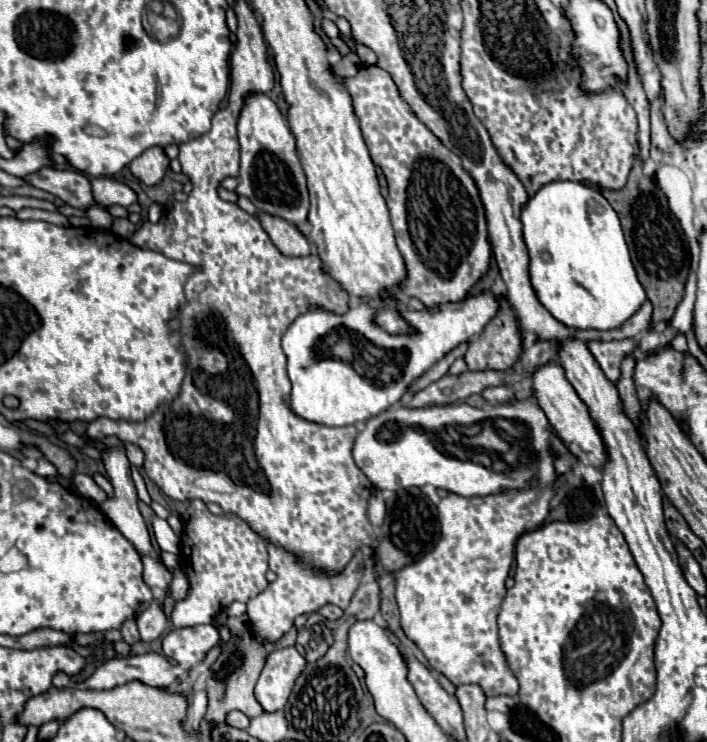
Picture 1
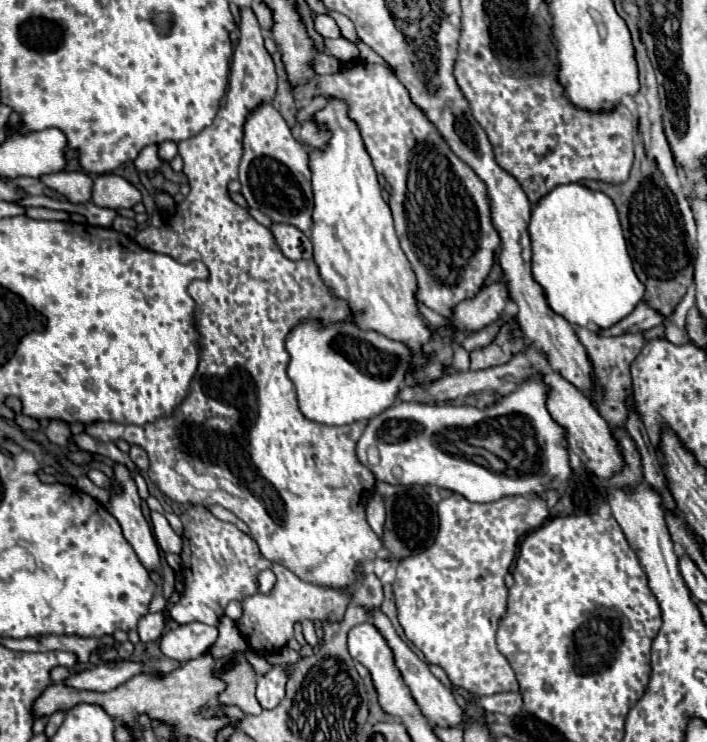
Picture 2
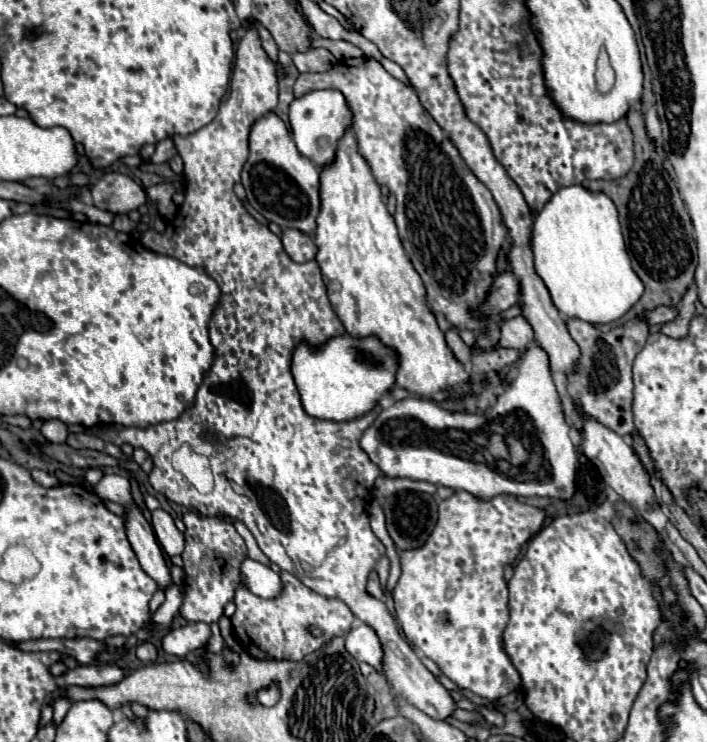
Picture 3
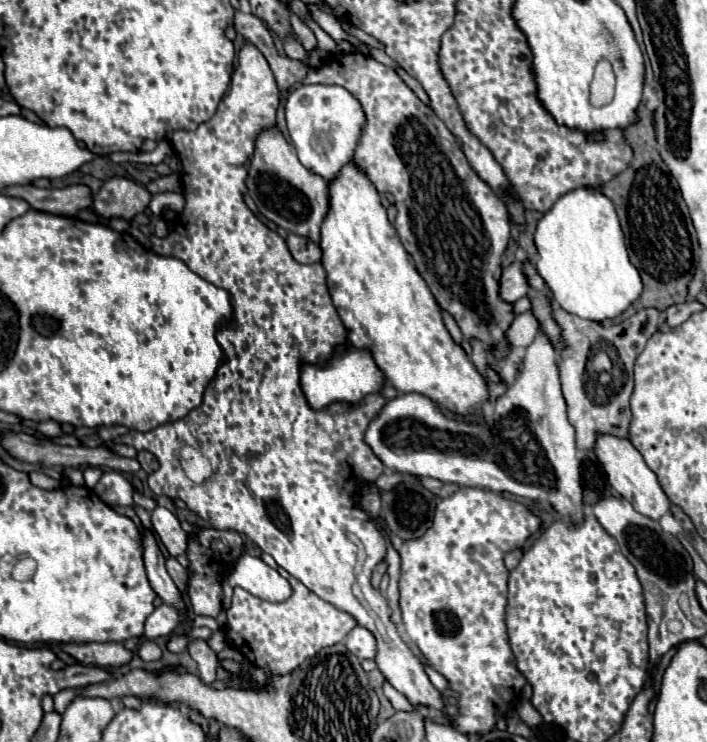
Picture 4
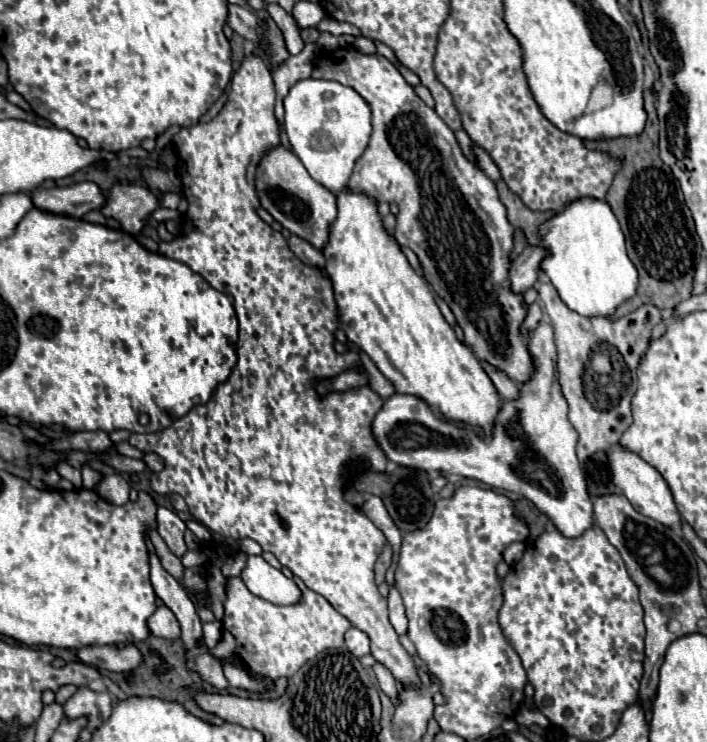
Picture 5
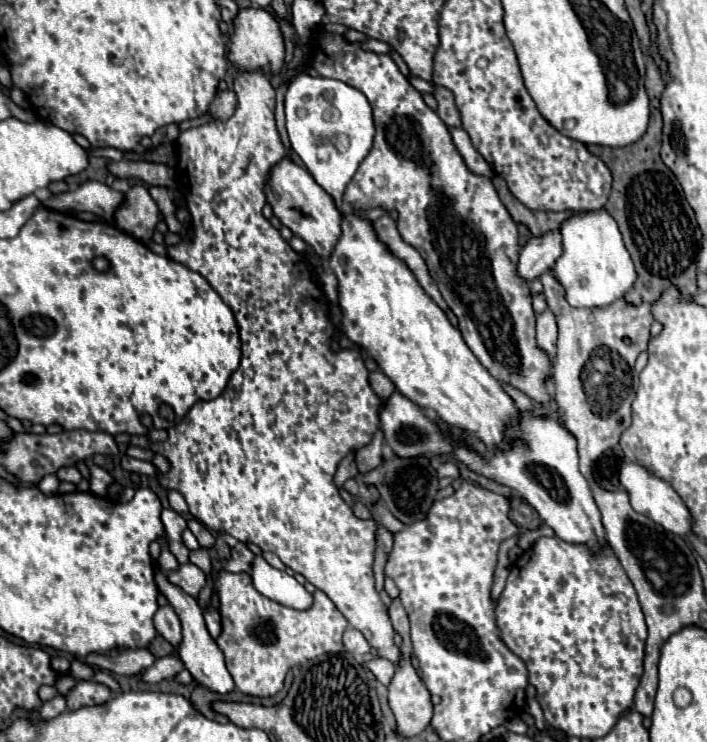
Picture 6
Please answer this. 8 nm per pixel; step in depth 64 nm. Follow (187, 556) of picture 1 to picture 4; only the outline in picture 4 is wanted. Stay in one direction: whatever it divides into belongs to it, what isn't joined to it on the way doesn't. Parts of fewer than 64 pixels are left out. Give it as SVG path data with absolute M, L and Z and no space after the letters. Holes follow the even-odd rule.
M198 526L198 530L190 536L188 540L188 548L186 548L186 556L188 556L188 604L194 616L212 616L216 618L222 610L222 600L224 600L224 592L222 592L222 580L226 578L226 574L230 572L230 568L236 566L238 558L244 552L244 538L234 532L234 530L218 530L212 526Z

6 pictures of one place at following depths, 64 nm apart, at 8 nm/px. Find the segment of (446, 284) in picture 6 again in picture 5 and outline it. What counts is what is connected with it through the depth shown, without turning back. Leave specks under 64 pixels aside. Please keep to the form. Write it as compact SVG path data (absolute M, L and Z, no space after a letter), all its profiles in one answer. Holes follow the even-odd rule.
M346 48L340 54L322 52L314 64L312 78L334 80L350 86L372 110L370 142L354 164L348 188L354 192L366 192L378 202L394 202L398 206L394 238L400 246L410 248L418 256L422 276L454 312L458 326L464 332L466 346L470 346L478 358L504 370L512 380L528 380L532 374L532 358L528 354L528 338L520 334L526 306L522 296L512 296L512 292L508 292L508 254L512 250L514 228L508 218L504 218L504 204L498 198L494 182L464 156L454 132L434 112L434 108L428 108L416 96L414 88L384 56L366 56L356 48Z

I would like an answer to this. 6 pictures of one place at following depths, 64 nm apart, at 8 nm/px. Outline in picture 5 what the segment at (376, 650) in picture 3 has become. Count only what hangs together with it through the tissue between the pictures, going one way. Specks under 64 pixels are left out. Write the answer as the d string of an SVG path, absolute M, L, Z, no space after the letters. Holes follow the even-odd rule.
M352 626L352 628L346 632L344 640L346 640L346 648L348 648L356 658L362 658L362 656L370 654L370 638L368 638L362 630L358 630L358 628Z

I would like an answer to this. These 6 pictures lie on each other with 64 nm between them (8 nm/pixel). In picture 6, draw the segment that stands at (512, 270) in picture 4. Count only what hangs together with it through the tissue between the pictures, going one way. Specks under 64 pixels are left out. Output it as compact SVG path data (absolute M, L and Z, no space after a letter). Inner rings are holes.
M556 230L548 232L542 238L530 238L530 242L520 252L516 272L524 282L532 282L540 278L542 272L548 272L556 256L560 256L560 244L556 244Z

